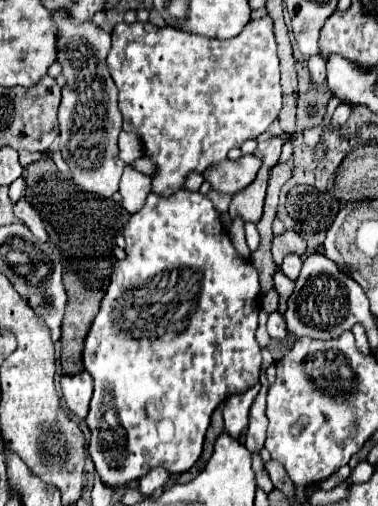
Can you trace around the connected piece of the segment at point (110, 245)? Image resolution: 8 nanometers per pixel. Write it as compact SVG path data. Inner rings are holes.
M44 156L38 162L32 162L24 168L22 176L26 178L24 198L40 212L46 232L50 236L50 246L54 256L58 256L64 272L64 288L68 292L68 306L62 320L62 372L66 376L76 376L84 372L82 350L92 320L100 312L102 298L110 284L110 276L114 272L116 256L116 234L124 230L130 220L130 212L122 208L122 204L112 202L110 198L100 198L80 190L76 184L70 184L62 178L52 158Z

